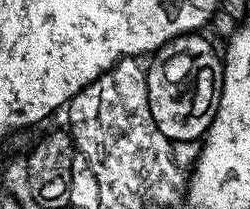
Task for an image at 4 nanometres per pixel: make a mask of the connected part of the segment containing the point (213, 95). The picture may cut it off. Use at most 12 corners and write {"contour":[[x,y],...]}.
{"contour":[[201,33],[149,59],[148,108],[171,143],[210,129],[223,59]]}

